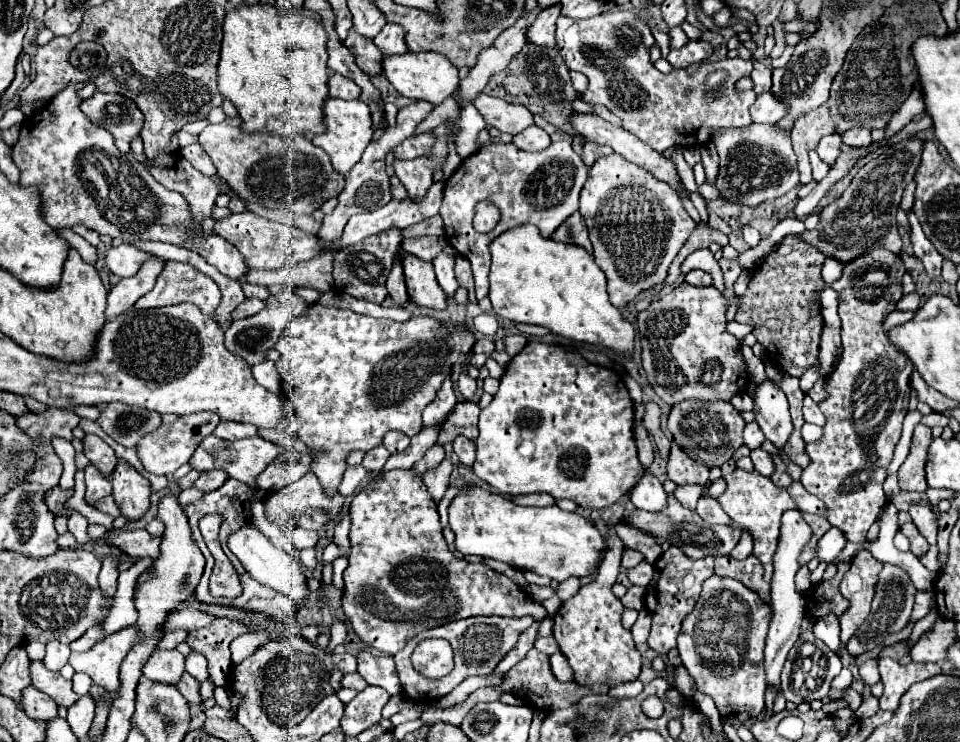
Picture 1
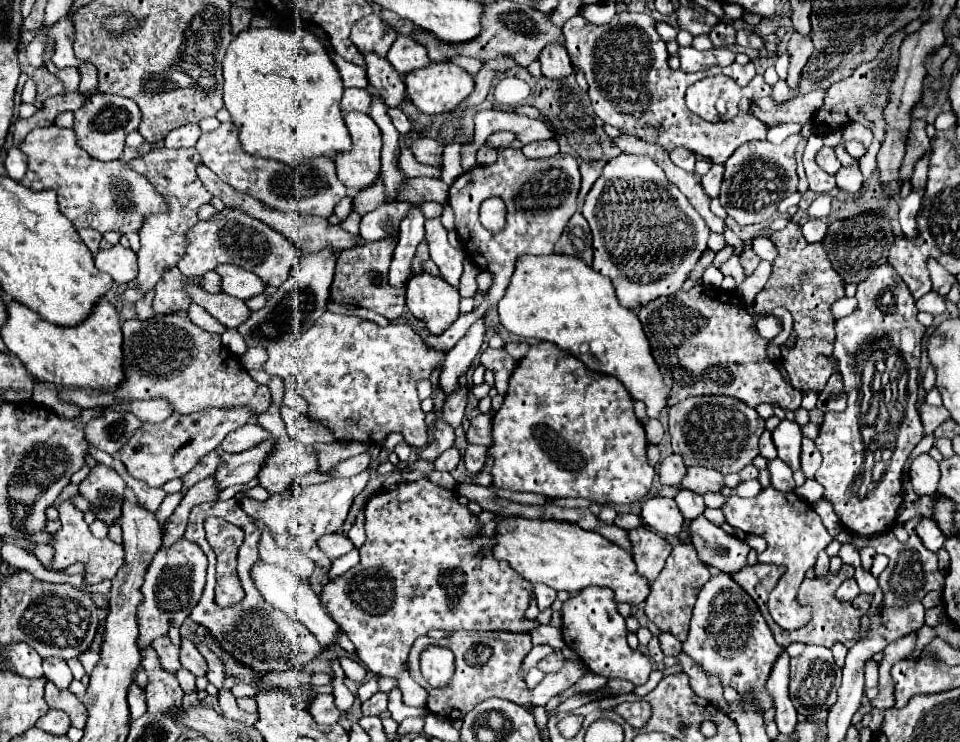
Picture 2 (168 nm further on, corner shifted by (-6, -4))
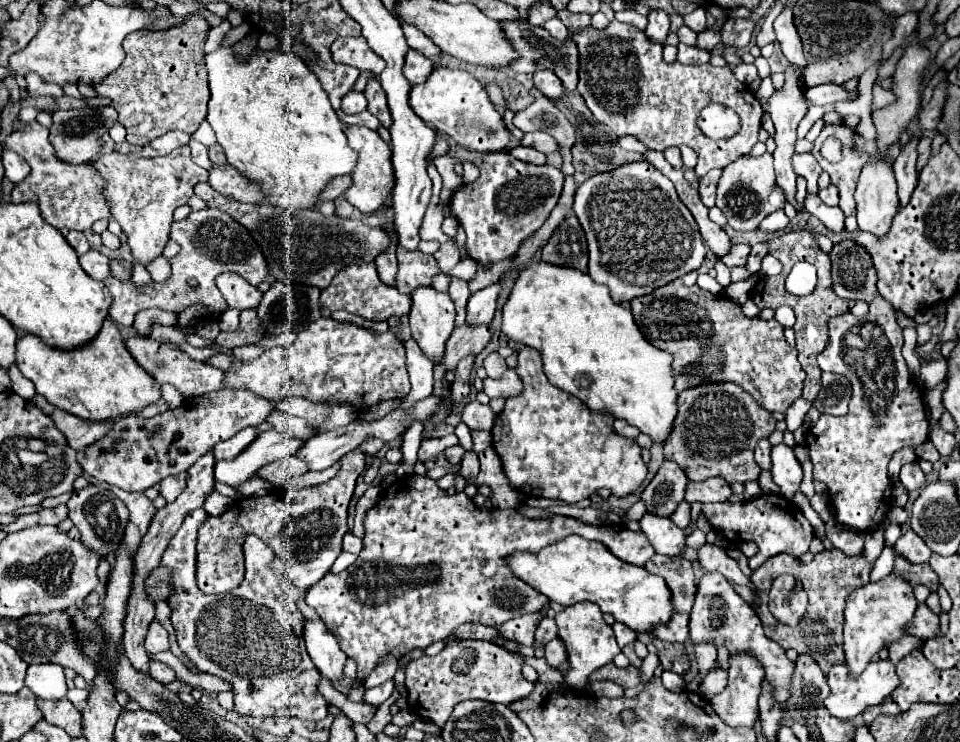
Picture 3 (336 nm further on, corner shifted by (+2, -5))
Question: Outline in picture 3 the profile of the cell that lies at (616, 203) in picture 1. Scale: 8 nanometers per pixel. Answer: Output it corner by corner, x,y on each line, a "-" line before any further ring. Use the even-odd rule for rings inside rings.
639,160
633,164
621,164
613,172
597,172
585,184
577,188
575,216
579,218
589,246
589,276
609,288
615,304
631,302
637,296
645,296
693,270
697,270
707,254
701,240
697,222
691,212
679,200
673,182
667,180
649,162

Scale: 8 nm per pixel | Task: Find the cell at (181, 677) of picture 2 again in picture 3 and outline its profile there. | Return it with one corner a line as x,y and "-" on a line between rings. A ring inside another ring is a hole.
151,660
151,670
149,670
149,674
151,674
157,682
161,682
161,684
165,684
165,686
175,680
175,672
173,672
167,664
163,664
163,662
159,662
159,660

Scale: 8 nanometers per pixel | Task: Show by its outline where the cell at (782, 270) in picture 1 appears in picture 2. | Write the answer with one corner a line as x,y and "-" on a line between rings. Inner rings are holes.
789,221
783,231
771,235
771,241
779,251
779,257
772,264
771,279
755,299
755,309
759,313
767,313
775,307
785,307
793,315
797,345
791,351
783,349
783,365
795,389
821,393
827,379
833,375
833,367
829,363
835,339
835,319
831,315
831,303
845,297
845,283
837,275
837,271
833,271
823,243
807,243
801,235
799,223
-
801,273
807,273
809,277
803,283
799,281

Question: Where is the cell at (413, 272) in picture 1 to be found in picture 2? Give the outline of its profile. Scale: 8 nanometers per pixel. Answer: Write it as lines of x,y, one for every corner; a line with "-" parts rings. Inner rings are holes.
415,275
407,283
407,307
415,319
425,323
431,335
441,335
459,317
459,291
441,277

